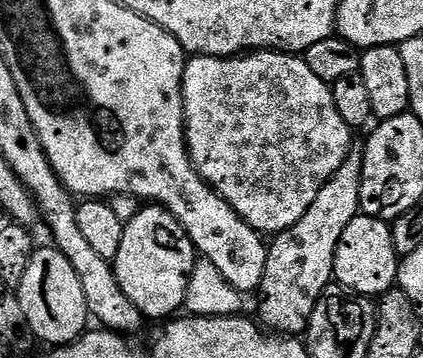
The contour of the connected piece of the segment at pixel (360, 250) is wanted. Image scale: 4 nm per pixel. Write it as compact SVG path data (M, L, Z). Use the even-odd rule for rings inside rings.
M359 214L356 218L352 218L352 222L348 222L344 234L340 234L340 246L336 246L334 255L334 280L341 287L348 289L349 292L355 292L358 296L380 298L397 285L399 263L400 257L394 245L393 227L387 221Z

